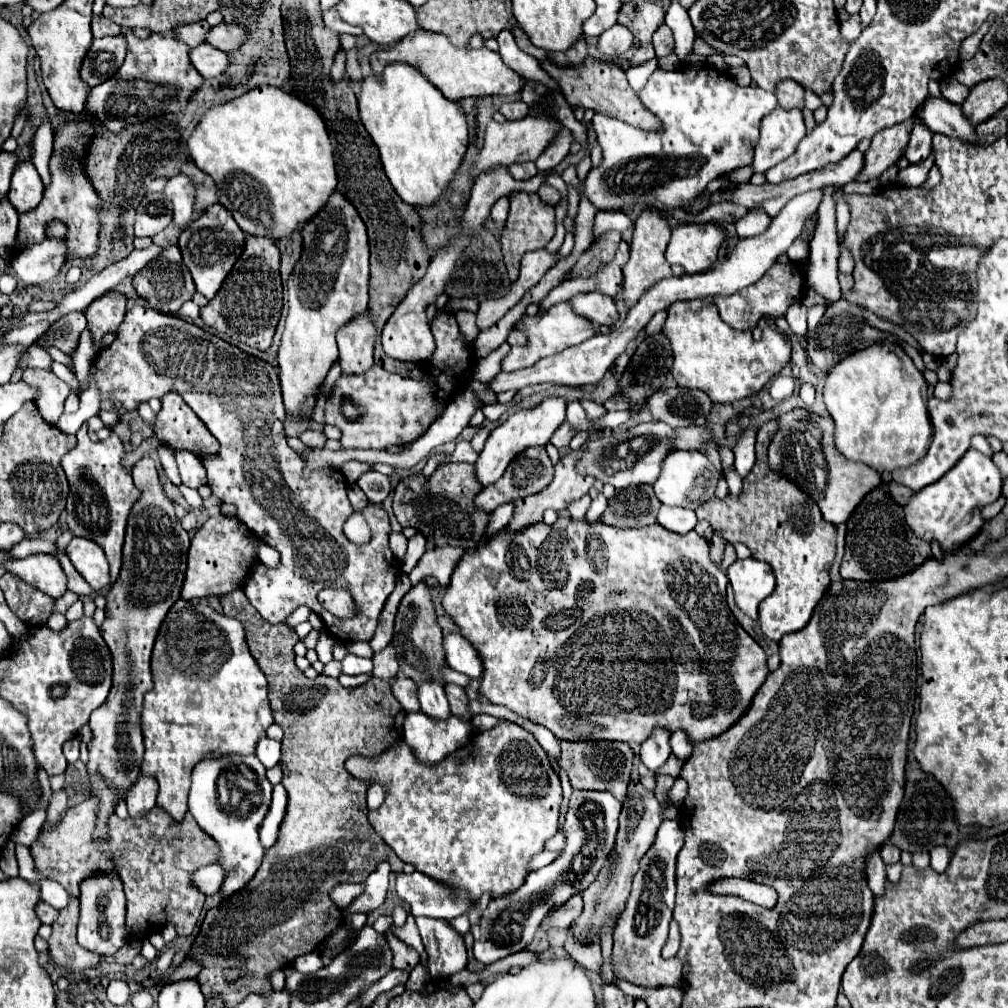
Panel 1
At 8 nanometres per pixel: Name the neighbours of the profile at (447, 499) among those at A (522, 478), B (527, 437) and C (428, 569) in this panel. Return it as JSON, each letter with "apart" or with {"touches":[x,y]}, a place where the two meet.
{"A":{"touches":[478,508]},"B":{"touches":[475,477]},"C":{"touches":[454,546]}}

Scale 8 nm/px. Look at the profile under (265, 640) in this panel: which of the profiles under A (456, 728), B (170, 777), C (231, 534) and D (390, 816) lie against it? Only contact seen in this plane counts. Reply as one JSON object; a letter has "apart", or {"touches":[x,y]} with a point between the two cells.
{"A":{"touches":[402,730]},"B":{"touches":[255,662]},"C":{"touches":[231,591]},"D":{"touches":[368,757]}}

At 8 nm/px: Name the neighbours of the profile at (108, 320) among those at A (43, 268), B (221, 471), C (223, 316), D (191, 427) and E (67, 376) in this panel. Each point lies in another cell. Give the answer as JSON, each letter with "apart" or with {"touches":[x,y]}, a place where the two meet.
{"A":"apart","B":{"touches":[122,321]},"C":"apart","D":"apart","E":"apart"}

